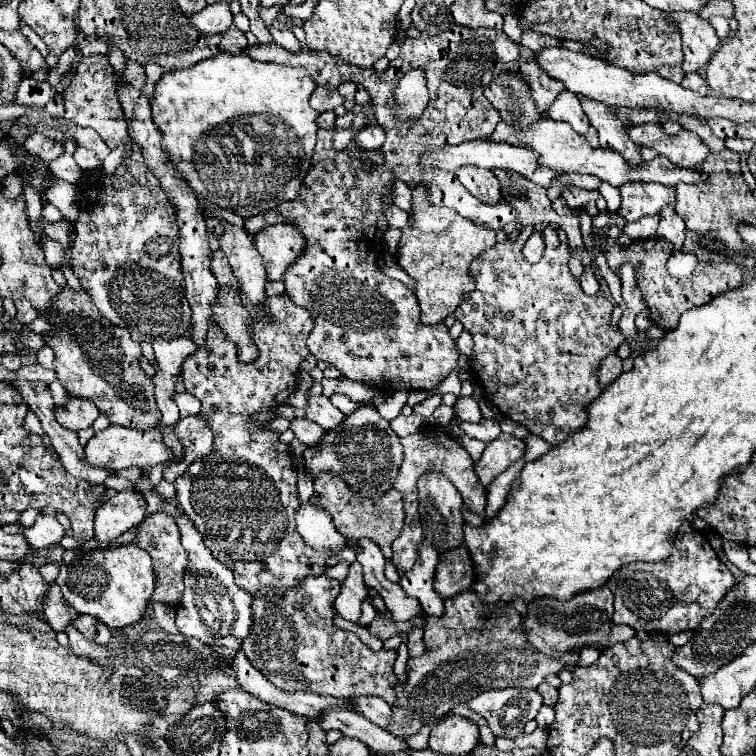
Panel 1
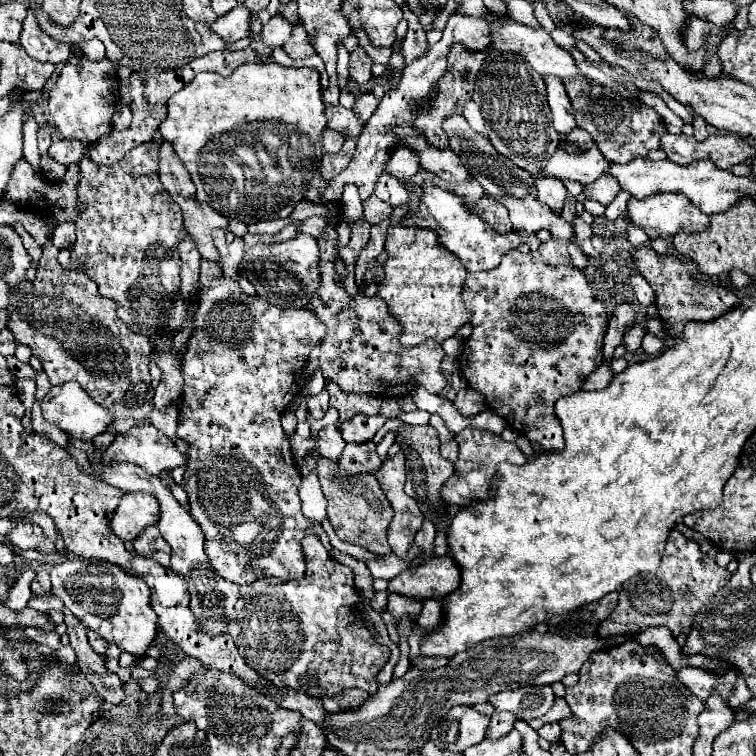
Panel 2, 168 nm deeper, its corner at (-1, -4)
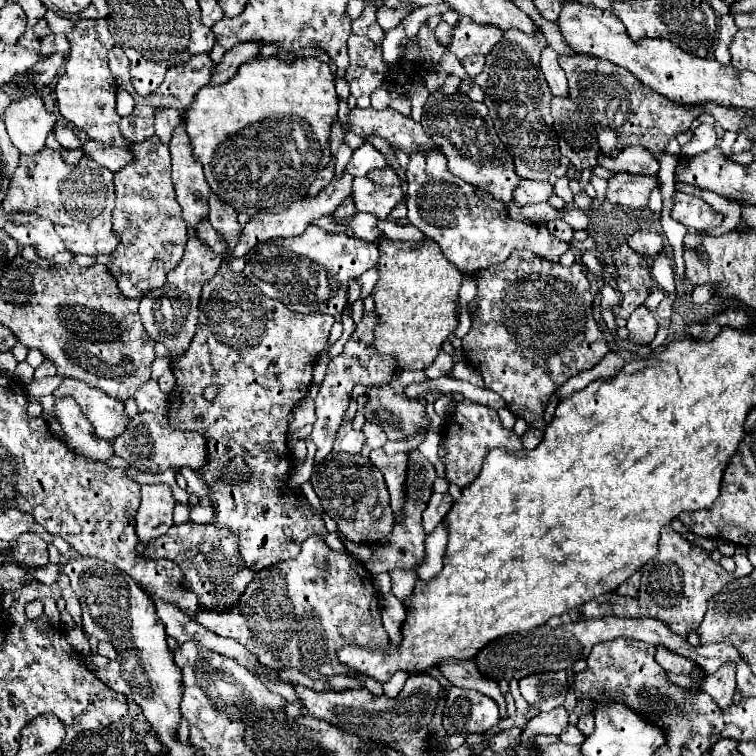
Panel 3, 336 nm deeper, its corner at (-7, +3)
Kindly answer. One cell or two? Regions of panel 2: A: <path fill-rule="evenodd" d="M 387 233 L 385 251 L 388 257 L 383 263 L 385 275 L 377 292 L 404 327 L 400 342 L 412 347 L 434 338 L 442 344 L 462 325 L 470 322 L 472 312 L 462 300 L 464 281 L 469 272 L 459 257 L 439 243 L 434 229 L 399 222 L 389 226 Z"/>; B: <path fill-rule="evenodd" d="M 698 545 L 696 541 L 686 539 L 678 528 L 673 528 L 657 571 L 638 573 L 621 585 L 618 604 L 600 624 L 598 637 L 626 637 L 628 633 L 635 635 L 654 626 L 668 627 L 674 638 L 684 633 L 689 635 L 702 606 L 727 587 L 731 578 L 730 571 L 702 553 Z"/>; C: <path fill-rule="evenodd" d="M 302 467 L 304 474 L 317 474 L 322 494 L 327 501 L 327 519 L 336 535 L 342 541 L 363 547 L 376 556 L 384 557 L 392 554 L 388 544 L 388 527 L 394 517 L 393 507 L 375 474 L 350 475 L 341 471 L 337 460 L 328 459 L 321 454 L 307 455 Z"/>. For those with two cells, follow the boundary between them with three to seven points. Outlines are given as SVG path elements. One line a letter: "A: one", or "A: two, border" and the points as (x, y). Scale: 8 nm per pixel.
A: one
B: one
C: one

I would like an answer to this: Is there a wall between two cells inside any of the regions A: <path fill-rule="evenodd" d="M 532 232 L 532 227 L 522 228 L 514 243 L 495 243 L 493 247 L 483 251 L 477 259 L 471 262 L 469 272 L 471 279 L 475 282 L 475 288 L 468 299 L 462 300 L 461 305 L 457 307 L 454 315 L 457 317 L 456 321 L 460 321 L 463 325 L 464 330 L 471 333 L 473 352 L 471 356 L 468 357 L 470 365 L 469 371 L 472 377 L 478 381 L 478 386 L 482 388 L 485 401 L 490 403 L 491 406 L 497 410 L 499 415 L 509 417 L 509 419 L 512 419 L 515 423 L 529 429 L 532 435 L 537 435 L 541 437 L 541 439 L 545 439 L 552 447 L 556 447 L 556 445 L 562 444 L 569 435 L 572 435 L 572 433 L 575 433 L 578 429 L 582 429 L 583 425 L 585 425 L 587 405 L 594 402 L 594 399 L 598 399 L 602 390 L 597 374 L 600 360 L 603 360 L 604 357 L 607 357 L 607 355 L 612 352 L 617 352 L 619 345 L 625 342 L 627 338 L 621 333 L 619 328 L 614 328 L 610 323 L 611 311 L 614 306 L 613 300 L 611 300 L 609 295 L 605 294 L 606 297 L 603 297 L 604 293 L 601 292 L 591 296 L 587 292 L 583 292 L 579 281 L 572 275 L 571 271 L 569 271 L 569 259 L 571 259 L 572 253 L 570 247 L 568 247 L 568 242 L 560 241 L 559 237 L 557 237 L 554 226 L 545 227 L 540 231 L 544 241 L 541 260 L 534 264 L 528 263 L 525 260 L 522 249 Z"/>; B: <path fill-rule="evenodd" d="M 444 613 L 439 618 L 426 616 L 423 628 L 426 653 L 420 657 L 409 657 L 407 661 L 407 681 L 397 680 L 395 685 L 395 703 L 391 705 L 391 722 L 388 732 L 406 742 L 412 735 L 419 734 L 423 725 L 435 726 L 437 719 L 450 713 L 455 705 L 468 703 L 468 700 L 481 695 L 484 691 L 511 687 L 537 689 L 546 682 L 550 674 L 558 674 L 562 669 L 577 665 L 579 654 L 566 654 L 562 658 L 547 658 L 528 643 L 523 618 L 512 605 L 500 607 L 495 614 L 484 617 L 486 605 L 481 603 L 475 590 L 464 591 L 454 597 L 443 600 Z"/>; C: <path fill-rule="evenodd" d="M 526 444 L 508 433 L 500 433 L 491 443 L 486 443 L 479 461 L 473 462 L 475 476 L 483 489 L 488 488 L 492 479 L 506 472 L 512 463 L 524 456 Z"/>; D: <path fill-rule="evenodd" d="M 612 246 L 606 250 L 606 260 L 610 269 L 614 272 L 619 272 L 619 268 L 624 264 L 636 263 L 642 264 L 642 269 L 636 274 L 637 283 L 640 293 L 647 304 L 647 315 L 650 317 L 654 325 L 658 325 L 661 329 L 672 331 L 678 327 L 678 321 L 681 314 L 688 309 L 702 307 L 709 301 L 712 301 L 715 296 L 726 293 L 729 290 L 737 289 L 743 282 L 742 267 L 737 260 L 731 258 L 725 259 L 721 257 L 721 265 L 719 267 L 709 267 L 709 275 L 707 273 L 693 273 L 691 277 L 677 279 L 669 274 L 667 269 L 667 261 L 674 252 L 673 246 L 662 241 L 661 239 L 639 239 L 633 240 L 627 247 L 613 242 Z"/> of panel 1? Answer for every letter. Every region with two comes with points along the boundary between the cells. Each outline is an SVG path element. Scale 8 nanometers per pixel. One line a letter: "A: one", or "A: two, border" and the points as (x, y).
A: one
B: one
C: one
D: one

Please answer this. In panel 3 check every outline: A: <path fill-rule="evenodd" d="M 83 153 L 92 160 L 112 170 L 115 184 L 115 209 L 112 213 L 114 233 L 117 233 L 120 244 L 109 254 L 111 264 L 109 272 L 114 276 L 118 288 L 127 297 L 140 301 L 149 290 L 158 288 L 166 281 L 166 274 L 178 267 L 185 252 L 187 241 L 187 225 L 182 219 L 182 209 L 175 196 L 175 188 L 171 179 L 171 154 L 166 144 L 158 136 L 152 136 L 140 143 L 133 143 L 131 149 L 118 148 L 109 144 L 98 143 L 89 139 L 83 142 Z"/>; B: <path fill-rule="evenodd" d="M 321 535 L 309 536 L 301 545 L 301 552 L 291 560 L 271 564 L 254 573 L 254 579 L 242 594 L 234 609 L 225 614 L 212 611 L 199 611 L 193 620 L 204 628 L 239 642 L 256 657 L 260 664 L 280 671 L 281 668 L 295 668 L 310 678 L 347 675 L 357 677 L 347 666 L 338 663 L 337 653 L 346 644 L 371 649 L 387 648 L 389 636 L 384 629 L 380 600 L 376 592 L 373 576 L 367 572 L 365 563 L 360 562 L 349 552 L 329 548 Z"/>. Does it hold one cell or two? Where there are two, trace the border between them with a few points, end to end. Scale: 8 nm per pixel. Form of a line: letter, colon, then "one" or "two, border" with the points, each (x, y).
A: two, border (131, 149), (135, 158), (121, 170), (115, 172)
B: one

